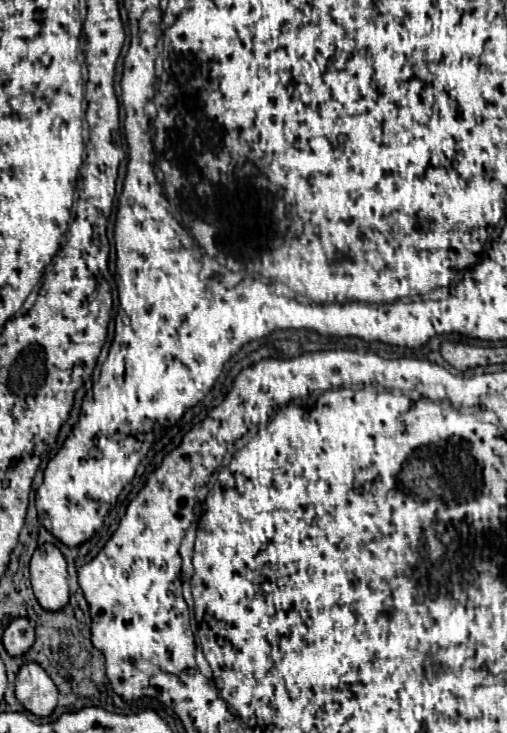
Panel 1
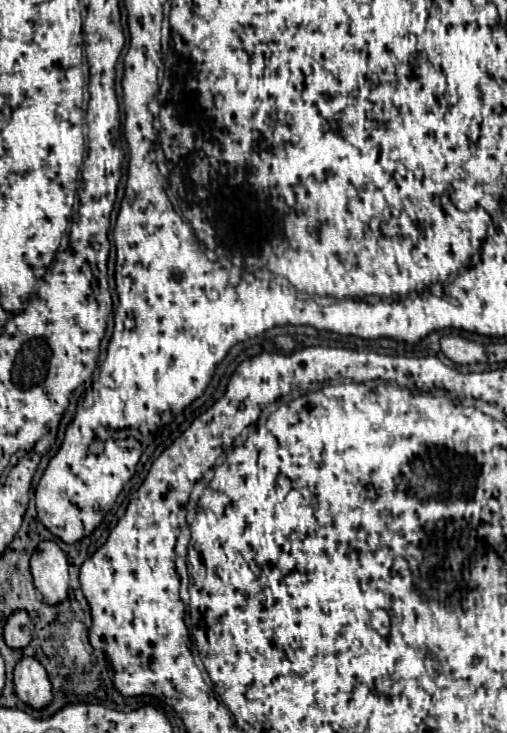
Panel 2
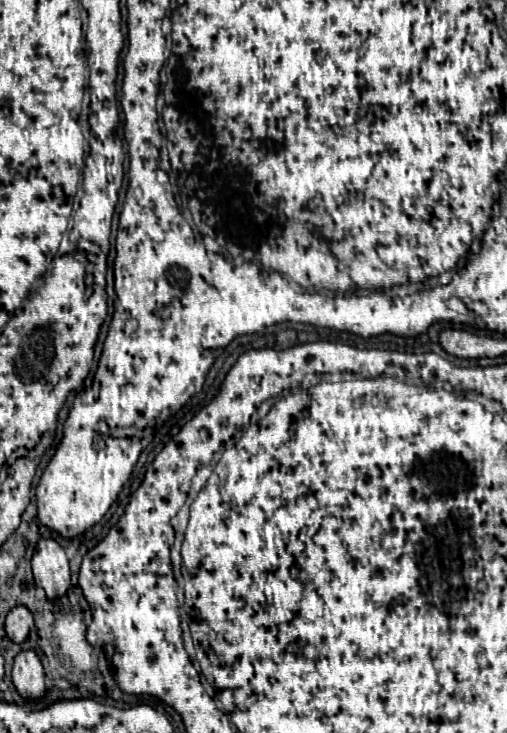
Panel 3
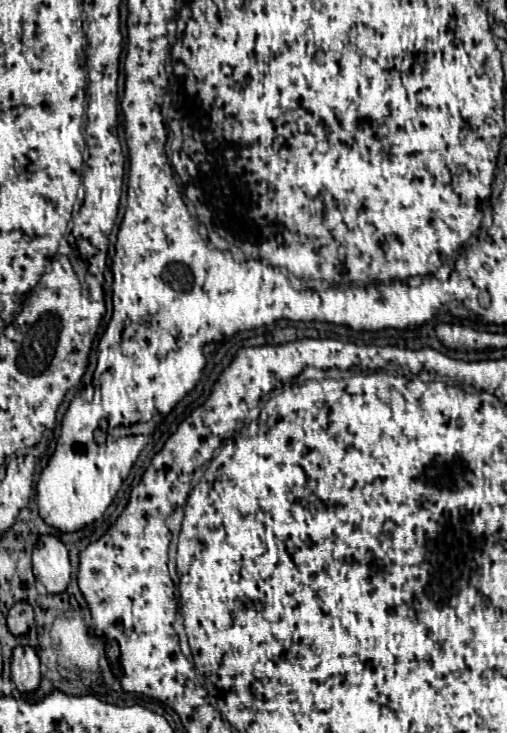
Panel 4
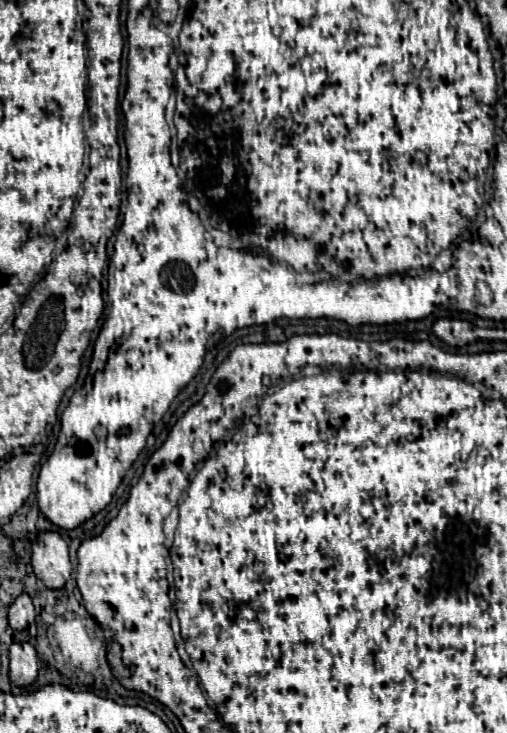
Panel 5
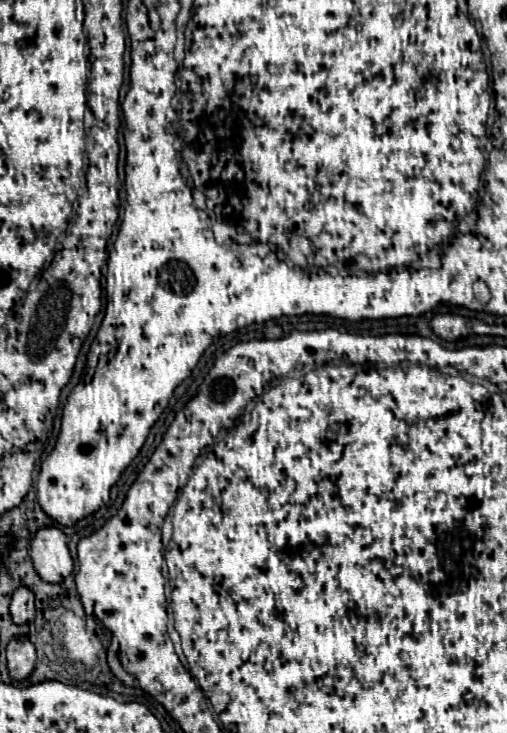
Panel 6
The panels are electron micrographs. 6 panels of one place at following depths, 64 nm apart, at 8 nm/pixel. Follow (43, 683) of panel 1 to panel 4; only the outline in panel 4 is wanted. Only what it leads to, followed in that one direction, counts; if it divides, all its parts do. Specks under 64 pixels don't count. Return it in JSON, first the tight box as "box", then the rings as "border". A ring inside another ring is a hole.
{"box":[12,646,40,692],"border":[[[30,646],[14,648],[12,656],[12,682],[18,692],[34,692],[40,686],[40,660]]]}

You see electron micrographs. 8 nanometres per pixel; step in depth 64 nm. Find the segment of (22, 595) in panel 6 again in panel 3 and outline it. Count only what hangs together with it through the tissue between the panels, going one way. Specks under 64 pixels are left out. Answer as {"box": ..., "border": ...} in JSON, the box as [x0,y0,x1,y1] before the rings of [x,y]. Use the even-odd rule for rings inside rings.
{"box":[6,606,34,644],"border":[[[24,606],[12,608],[12,612],[8,612],[6,616],[6,636],[16,644],[22,644],[28,638],[32,626],[34,626],[32,614]]]}

